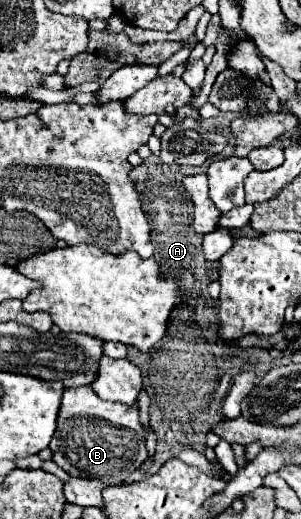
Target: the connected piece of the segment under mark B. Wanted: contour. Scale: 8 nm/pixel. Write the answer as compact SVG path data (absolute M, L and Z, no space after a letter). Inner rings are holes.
M71 387L63 391L57 417L57 435L51 439L53 461L73 477L99 479L105 485L121 483L145 459L145 429L139 423L139 409L109 403L97 397L91 387Z

